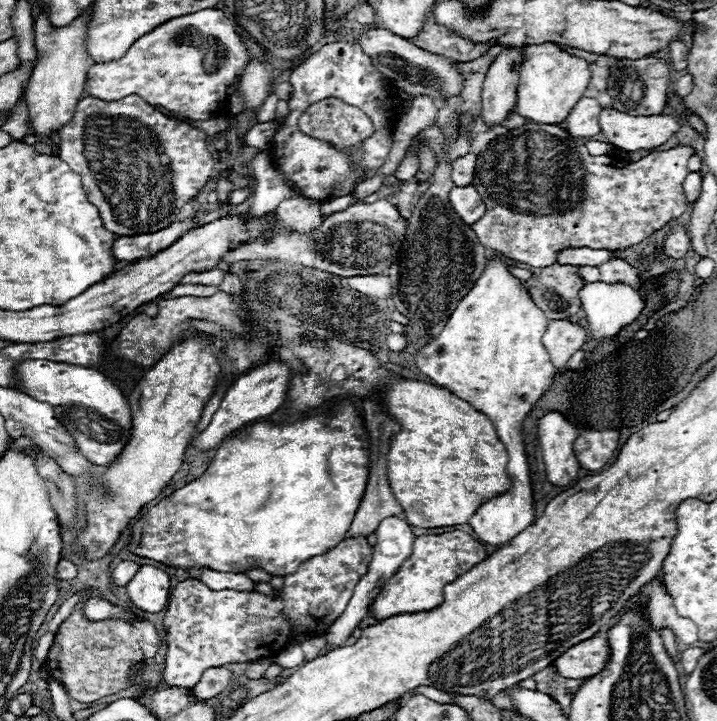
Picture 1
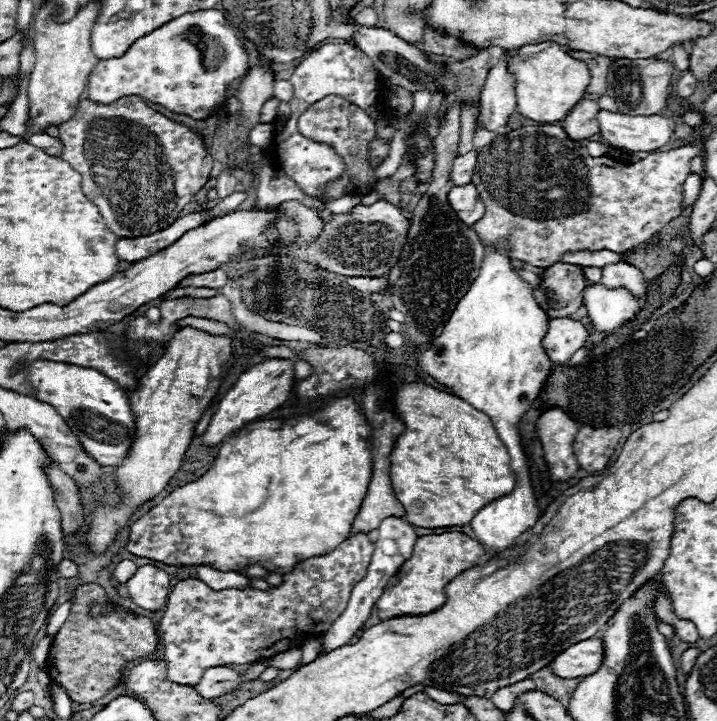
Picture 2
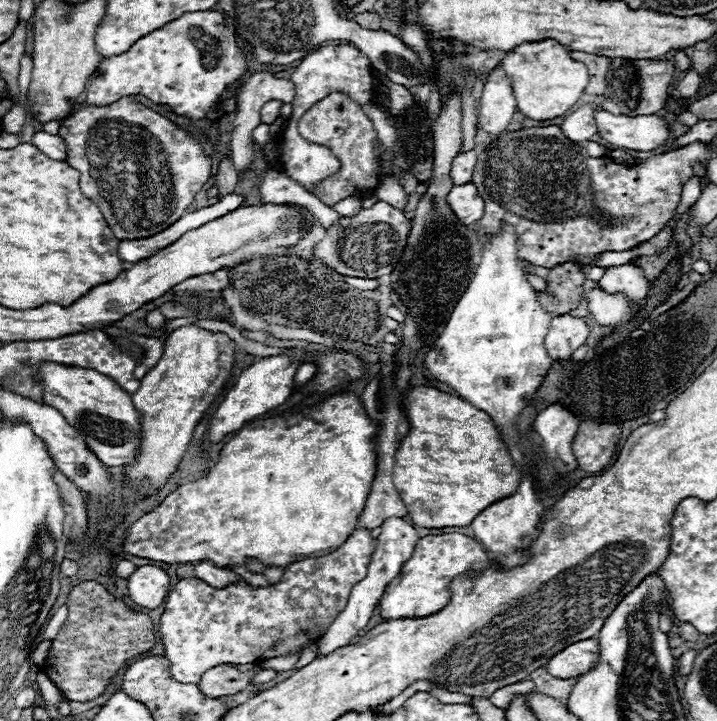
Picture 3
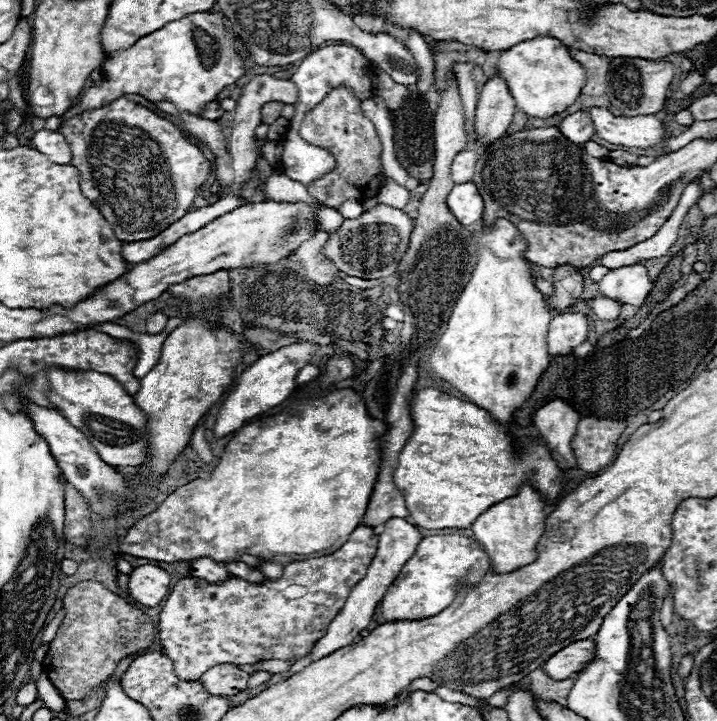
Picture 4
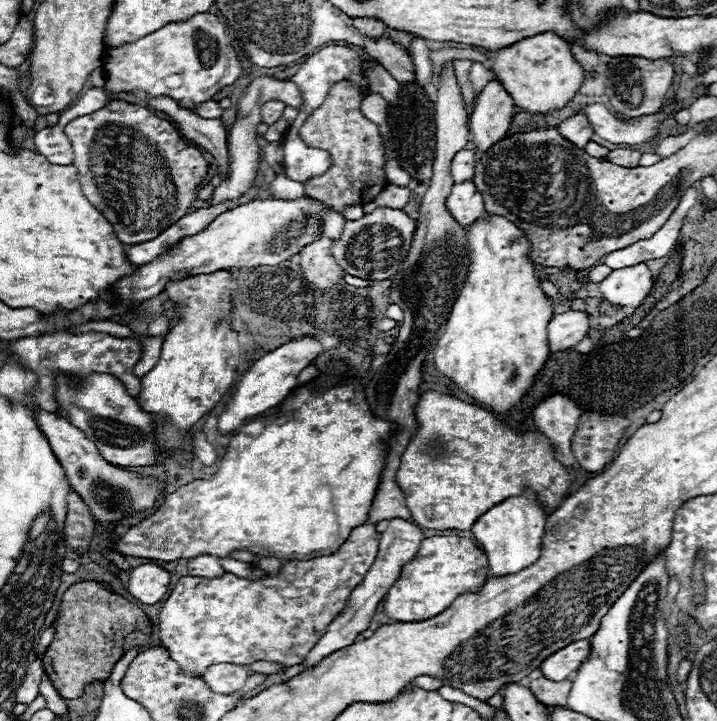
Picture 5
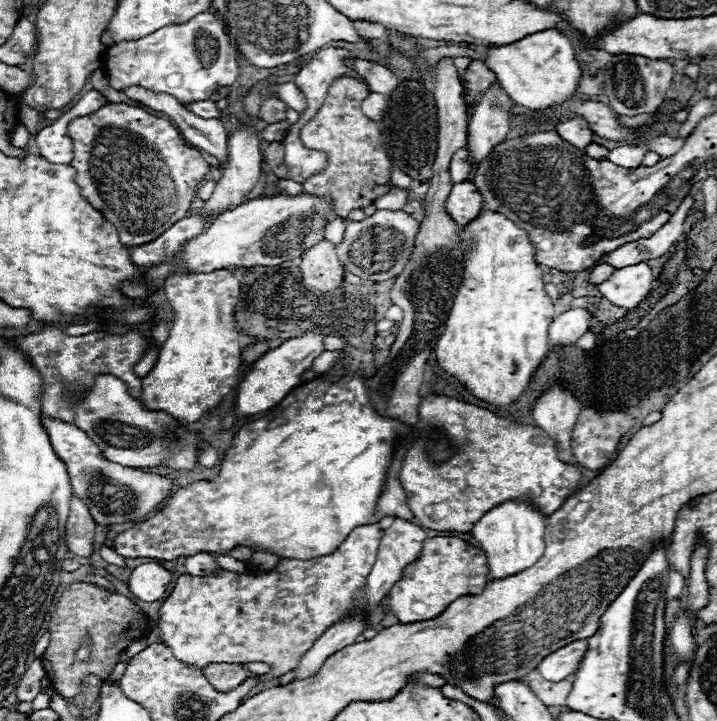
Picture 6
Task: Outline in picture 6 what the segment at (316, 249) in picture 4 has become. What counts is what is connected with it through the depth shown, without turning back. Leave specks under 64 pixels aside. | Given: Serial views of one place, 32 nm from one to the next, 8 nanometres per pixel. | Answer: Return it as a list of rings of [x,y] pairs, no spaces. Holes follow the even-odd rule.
[[[322,240],[318,246],[312,246],[300,262],[302,284],[308,290],[330,292],[344,282],[344,270],[336,256],[334,246],[328,240]]]

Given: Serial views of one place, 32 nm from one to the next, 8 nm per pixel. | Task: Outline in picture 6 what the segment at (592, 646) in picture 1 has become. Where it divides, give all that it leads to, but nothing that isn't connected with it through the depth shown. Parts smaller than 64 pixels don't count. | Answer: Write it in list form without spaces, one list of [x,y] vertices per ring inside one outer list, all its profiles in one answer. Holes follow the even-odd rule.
[[[576,640],[570,642],[568,646],[558,648],[554,654],[548,654],[540,664],[538,664],[538,672],[542,674],[544,680],[564,680],[568,678],[572,672],[578,670],[584,654],[586,654],[586,640]]]

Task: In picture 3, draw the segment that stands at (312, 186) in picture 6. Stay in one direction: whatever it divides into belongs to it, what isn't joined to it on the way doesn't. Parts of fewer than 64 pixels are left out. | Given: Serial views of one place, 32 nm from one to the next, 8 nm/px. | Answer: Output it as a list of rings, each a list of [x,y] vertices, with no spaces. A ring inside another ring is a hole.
[[[332,92],[302,116],[298,130],[302,138],[330,148],[334,156],[340,160],[340,170],[334,176],[316,184],[312,194],[318,200],[322,200],[326,206],[332,206],[344,198],[366,198],[374,194],[372,190],[376,190],[376,186],[382,180],[378,176],[380,174],[380,162],[378,162],[380,142],[378,142],[372,120],[362,112],[358,102],[354,102],[344,92]]]

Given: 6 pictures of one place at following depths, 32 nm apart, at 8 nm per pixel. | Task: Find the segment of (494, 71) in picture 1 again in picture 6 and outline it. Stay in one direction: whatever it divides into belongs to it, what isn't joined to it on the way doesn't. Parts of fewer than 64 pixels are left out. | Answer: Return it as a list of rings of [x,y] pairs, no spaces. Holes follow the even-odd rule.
[[[494,84],[486,94],[482,94],[482,102],[474,108],[474,114],[468,120],[468,146],[472,166],[478,166],[498,144],[502,144],[510,132],[510,116],[508,106],[512,100],[506,92]]]

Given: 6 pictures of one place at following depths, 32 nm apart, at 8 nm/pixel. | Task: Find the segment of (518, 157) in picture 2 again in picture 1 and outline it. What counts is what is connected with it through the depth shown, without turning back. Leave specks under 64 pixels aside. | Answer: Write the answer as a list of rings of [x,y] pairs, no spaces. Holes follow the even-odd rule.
[[[524,124],[516,130],[508,130],[506,134],[496,136],[480,154],[478,154],[478,162],[476,162],[476,172],[474,174],[474,186],[478,188],[478,192],[482,194],[482,202],[486,204],[486,214],[474,222],[472,230],[478,234],[480,242],[484,248],[488,250],[496,250],[506,254],[510,260],[516,262],[524,262],[530,264],[534,268],[544,268],[556,262],[558,252],[564,248],[592,248],[592,250],[624,250],[630,248],[642,240],[646,240],[648,236],[652,236],[656,230],[664,228],[664,224],[668,224],[672,218],[678,218],[684,210],[686,210],[686,202],[684,202],[684,192],[682,192],[682,182],[688,176],[688,158],[696,154],[694,148],[690,146],[678,146],[666,152],[650,152],[646,158],[638,160],[638,162],[620,162],[620,160],[612,160],[610,164],[600,164],[600,156],[590,156],[584,142],[578,142],[574,138],[570,138],[570,134],[566,134],[564,128],[560,128],[558,124]]]

